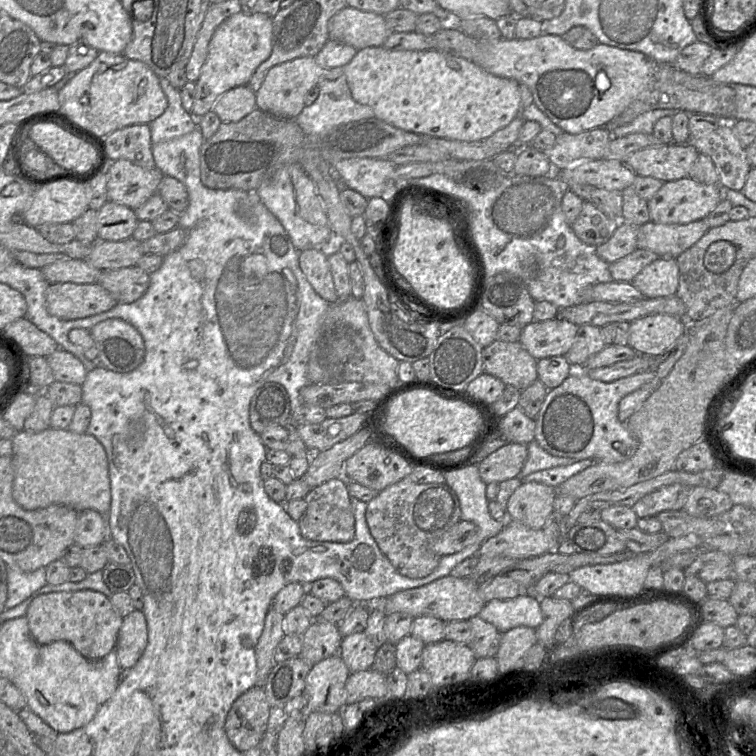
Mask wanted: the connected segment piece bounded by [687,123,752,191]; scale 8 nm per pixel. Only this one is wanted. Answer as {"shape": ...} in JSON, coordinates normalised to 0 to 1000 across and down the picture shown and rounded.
{"shape":[[[956,163],[926,183],[913,183],[909,189],[918,193],[923,202],[940,209],[951,233],[950,246],[955,251],[983,251],[995,221],[987,196],[971,177],[966,163]]]}

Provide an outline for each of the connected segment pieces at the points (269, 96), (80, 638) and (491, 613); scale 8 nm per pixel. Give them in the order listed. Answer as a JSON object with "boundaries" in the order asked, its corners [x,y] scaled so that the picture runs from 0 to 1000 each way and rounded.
{"boundaries":[[[[396,75],[360,89],[339,122],[339,142],[365,155],[390,157],[403,142],[407,122],[423,107],[427,93],[417,75]]],[[[118,779],[52,787],[38,800],[33,816],[40,839],[50,852],[83,847],[118,873],[135,872],[152,858],[163,823],[142,788]]],[[[690,784],[676,792],[652,792],[642,798],[632,815],[663,837],[687,828],[710,832],[717,824],[714,791],[705,784]]]]}

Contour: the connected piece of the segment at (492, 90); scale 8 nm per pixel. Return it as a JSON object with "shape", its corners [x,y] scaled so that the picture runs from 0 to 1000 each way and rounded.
{"shape":[[[503,62],[474,66],[455,89],[467,131],[491,142],[500,156],[538,175],[606,187],[639,187],[689,152],[692,140],[683,106],[648,98],[634,86],[578,65],[520,67]]]}

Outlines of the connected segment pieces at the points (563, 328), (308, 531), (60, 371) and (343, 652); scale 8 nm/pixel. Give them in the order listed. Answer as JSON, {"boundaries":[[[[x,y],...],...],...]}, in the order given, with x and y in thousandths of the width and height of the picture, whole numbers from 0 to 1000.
{"boundaries":[[[[737,418],[692,433],[687,452],[709,476],[742,471],[757,459],[763,438],[762,429]]],[[[452,628],[414,644],[403,657],[406,673],[396,688],[402,712],[415,716],[463,717],[470,710],[470,680],[460,649],[460,635]]],[[[77,460],[61,472],[73,504],[108,509],[115,491],[108,479],[85,462]]],[[[483,836],[454,841],[448,866],[463,890],[491,884],[499,856]]]]}

